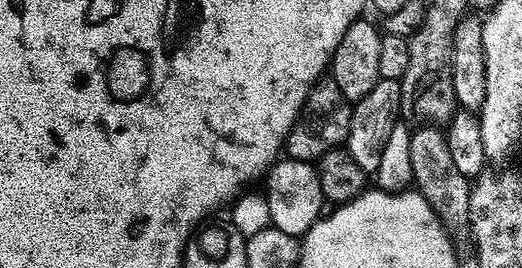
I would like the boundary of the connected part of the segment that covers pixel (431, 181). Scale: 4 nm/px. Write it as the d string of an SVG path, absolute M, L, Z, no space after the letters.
M418 125L410 132L412 141L412 173L413 186L426 198L434 211L448 225L455 225L458 221L470 218L470 189L471 180L460 169L456 169L452 161L452 152L448 150L446 132L438 125Z

